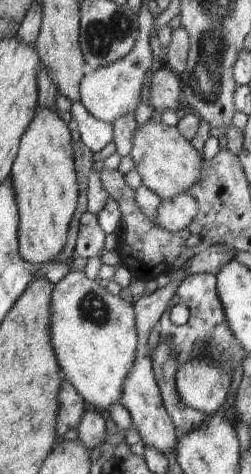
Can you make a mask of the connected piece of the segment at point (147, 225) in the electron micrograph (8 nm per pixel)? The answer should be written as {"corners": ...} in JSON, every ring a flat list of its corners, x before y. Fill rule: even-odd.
{"corners":[[104,167,100,176,104,189,112,199,116,200,121,211,121,221,124,225,119,235,117,252,120,254,123,265,129,269,133,277,146,281,156,279,161,273,172,271,173,263,181,251,186,249,186,240,191,233,187,229,169,232,160,226,155,226,153,221,141,212,140,206,136,203,135,191,124,183,124,175,122,177,118,170,109,170]]}

